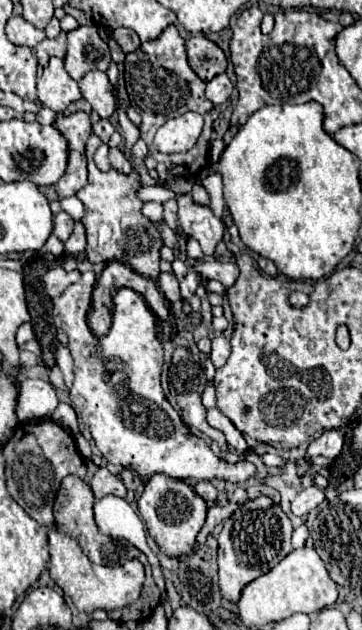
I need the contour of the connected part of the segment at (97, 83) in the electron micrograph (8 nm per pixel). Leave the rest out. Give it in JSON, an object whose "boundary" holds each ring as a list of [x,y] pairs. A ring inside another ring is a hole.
{"boundary":[[[90,71],[82,77],[82,81],[78,83],[80,91],[84,95],[84,99],[92,105],[92,109],[108,119],[114,111],[116,111],[116,101],[112,95],[112,87],[108,81],[108,75],[102,71]]]}

